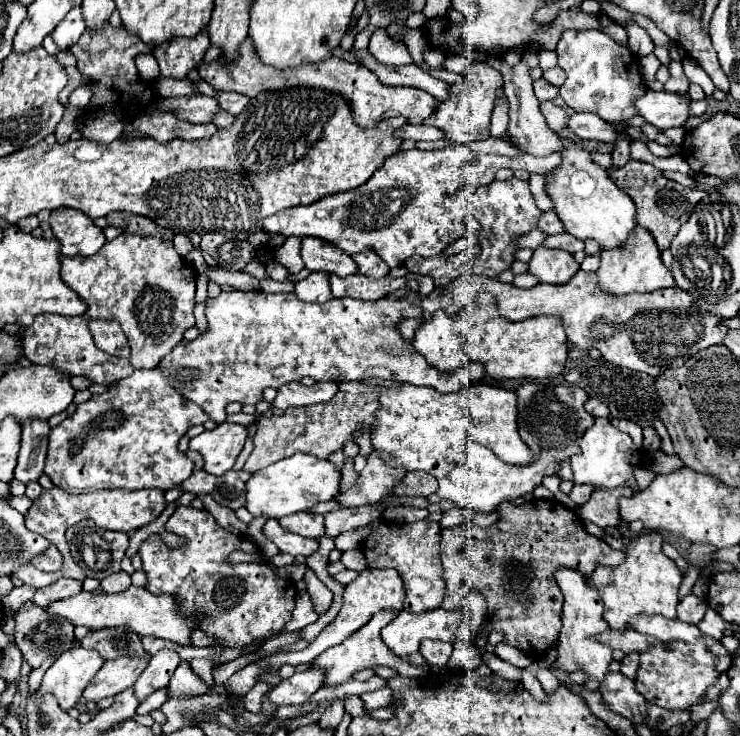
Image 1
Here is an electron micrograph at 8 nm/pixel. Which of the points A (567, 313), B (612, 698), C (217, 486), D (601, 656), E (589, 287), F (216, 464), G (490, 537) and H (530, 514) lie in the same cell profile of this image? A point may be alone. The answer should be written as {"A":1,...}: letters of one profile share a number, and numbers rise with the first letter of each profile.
{"A":1,"B":2,"C":3,"D":4,"E":1,"F":5,"G":6,"H":6}

